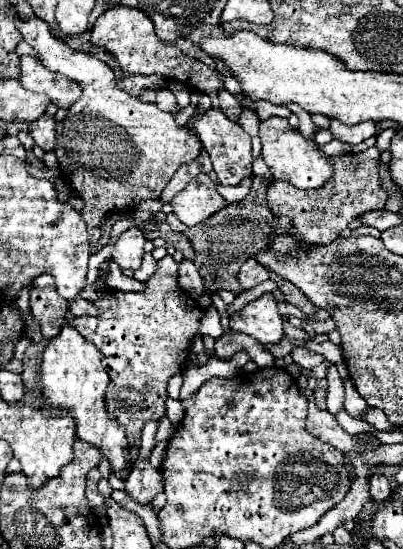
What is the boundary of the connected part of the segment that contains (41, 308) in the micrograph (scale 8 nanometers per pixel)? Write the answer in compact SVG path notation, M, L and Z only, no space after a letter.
M41 274L33 280L29 292L29 310L41 324L41 334L45 338L55 338L55 334L61 332L65 314L69 312L69 302L65 298L59 298L53 286L55 280L49 274Z

